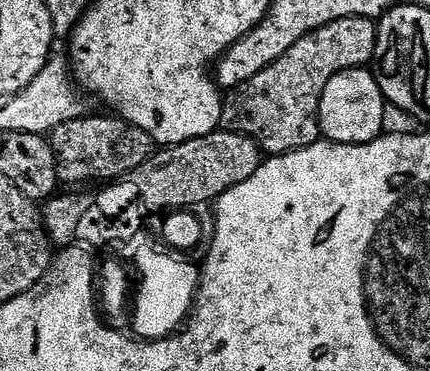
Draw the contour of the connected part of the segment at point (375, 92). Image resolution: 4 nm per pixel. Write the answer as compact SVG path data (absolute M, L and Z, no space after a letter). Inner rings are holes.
M371 69L344 70L326 84L320 101L320 132L327 141L342 144L372 142L385 133L384 106L386 99Z

